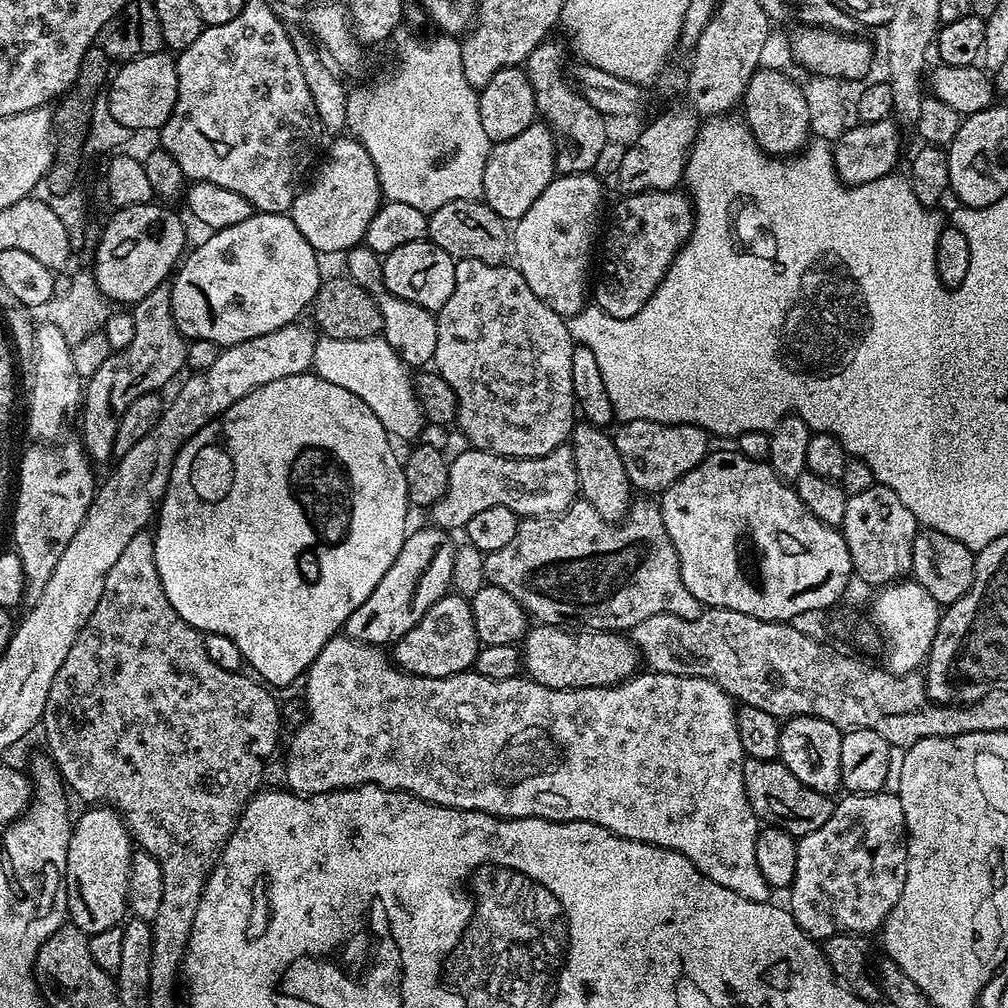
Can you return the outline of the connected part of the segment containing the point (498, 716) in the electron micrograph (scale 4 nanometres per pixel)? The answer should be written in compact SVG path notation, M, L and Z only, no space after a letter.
M337 634L316 655L316 661L307 670L308 685L304 688L308 717L305 718L304 725L293 734L292 741L288 744L288 757L284 760L284 780L288 783L285 785L291 791L301 796L317 796L323 792L336 792L339 788L377 784L383 788L392 788L395 792L408 792L438 806L485 812L491 816L502 816L506 820L537 816L543 820L594 822L619 836L659 848L669 848L682 854L706 878L718 882L718 886L726 886L726 890L734 890L734 894L742 894L742 898L750 898L750 902L767 904L773 899L774 889L768 885L766 878L762 878L762 870L758 870L758 854L754 854L762 824L746 798L746 757L742 750L742 738L738 738L738 708L732 697L723 692L714 681L701 676L679 676L644 670L631 680L623 680L610 688L554 690L527 678L495 680L474 670L459 672L446 678L415 676L396 667L385 653L384 657L380 652L383 651L377 645L360 644L346 635Z

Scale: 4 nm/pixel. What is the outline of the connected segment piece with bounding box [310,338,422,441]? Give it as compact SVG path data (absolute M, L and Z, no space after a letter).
M320 338L310 357L311 367L317 376L342 386L372 411L378 422L382 422L389 437L415 441L420 432L422 416L418 411L418 401L413 381L407 376L406 365L396 356L396 352L382 338L370 340L330 340Z

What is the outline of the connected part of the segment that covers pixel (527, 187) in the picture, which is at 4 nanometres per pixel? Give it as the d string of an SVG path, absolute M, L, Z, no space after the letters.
M537 122L526 126L522 134L501 144L492 144L486 158L484 170L483 203L488 204L506 222L515 222L534 206L538 194L557 175L556 140L550 134L547 124Z

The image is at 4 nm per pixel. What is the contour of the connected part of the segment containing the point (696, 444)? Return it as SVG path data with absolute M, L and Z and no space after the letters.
M629 420L621 423L619 427L620 429L614 432L614 439L618 446L618 454L622 457L622 466L626 466L626 474L632 480L633 485L639 491L641 488L644 491L641 493L644 494L663 493L664 489L678 482L678 478L682 478L687 472L694 470L694 466L702 463L710 451L709 433L693 424L659 424L649 420Z

